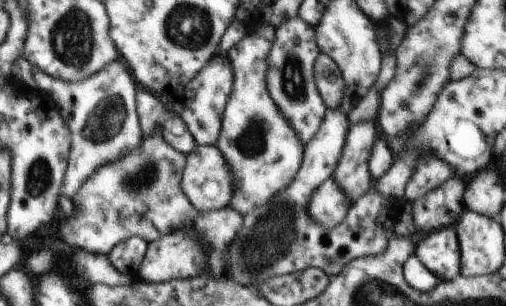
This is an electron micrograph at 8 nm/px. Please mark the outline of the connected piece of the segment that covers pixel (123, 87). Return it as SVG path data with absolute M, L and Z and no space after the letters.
M122 59L113 60L108 66L101 68L101 71L83 81L64 81L52 78L51 75L47 75L39 68L33 67L32 70L38 89L43 90L45 94L49 94L49 97L53 98L53 101L60 107L61 115L64 116L72 130L72 154L69 158L69 167L61 196L73 200L79 193L81 186L98 169L141 149L141 128L136 112L136 95L140 88L135 86L136 80Z

